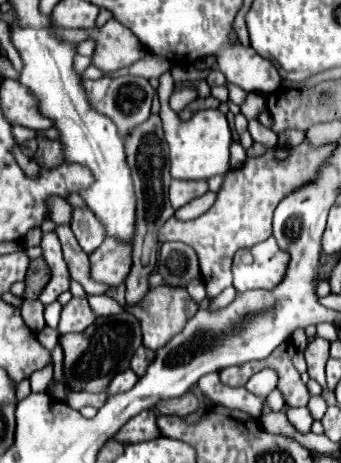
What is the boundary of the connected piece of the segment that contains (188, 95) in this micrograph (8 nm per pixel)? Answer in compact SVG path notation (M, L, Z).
M184 87L184 89L176 89L174 93L172 93L172 97L170 97L170 107L176 111L176 113L180 113L190 101L194 101L198 95L196 95L196 91L194 89L188 89L188 87Z

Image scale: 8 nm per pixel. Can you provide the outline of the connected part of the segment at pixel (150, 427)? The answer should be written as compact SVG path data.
M142 411L136 417L132 417L112 439L118 443L136 443L136 441L148 441L156 439L158 427L156 427L156 413L154 411Z

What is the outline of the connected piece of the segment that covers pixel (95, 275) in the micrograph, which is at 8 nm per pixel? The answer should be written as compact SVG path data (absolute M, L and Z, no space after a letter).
M114 239L104 241L90 255L90 275L96 283L104 283L110 289L116 289L124 283L132 265L132 247L116 243Z

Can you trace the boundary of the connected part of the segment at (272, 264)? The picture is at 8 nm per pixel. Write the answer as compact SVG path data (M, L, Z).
M274 237L250 249L236 251L234 263L232 263L234 289L242 293L248 289L276 287L284 277L288 259L290 257L278 249Z

